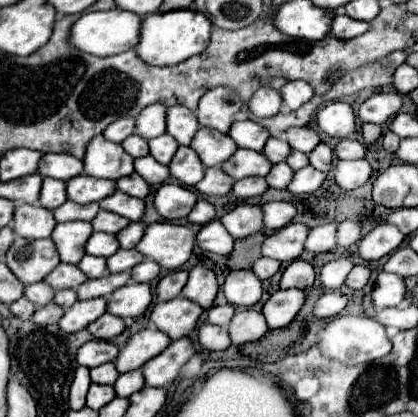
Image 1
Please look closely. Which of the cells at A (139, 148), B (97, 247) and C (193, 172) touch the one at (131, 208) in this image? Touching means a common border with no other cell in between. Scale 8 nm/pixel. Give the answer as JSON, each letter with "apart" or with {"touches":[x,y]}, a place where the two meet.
{"A":"apart","B":"apart","C":"apart"}

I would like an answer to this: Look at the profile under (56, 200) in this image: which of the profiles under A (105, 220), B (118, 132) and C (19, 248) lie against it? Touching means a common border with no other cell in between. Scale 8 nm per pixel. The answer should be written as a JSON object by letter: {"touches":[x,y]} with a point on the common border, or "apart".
{"A":"apart","B":"apart","C":"apart"}

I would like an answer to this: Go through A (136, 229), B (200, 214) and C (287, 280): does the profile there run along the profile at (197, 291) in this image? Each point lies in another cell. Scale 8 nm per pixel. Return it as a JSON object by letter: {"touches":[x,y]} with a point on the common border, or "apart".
{"A":"apart","B":"apart","C":"apart"}

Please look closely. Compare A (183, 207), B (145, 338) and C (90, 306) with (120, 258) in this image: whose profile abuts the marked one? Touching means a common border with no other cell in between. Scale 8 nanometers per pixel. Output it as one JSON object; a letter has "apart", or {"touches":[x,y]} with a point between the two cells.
{"A":"apart","B":"apart","C":"apart"}

